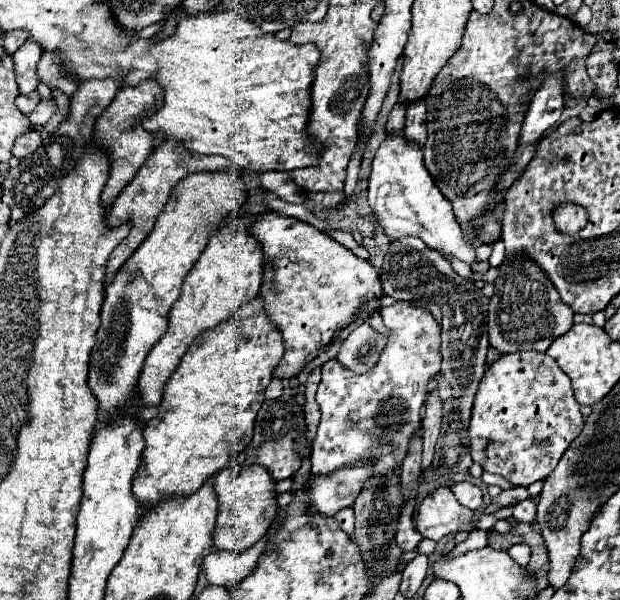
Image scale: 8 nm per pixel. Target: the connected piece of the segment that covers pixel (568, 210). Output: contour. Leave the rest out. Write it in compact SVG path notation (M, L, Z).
M566 203L562 207L556 207L554 209L554 223L556 223L556 229L564 235L574 235L578 233L580 229L586 227L588 223L588 213L580 207L580 205L574 205L574 203Z

